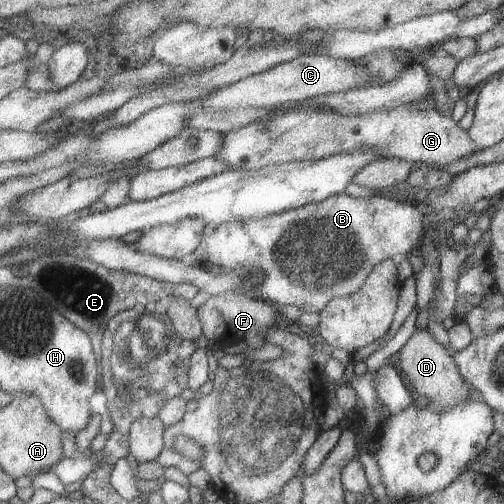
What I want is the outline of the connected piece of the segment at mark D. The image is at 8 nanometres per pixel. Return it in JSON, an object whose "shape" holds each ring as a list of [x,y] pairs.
{"shape":[[[426,327],[415,328],[407,342],[401,346],[398,354],[401,371],[413,390],[418,396],[425,398],[433,406],[437,406],[437,410],[451,410],[455,404],[465,402],[470,398],[470,386],[459,375],[457,366],[445,344],[437,342]]]}

